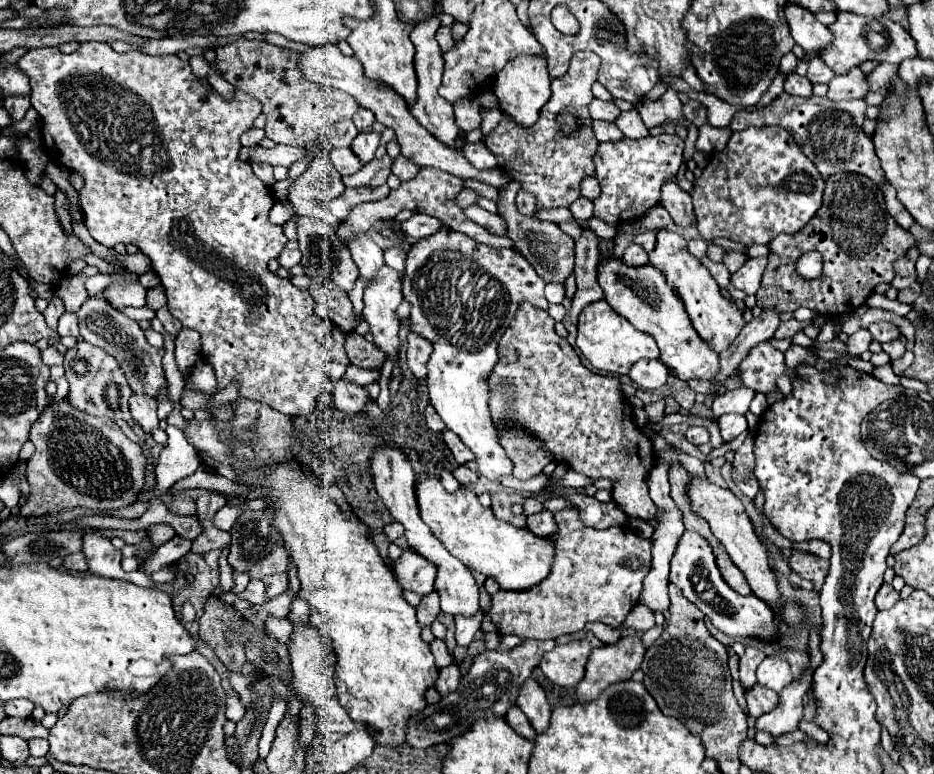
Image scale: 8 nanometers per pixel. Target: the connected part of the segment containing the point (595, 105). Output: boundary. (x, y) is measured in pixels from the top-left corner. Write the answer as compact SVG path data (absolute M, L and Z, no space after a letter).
M593 99L593 103L589 105L589 113L591 113L591 119L599 119L599 121L615 121L617 115L621 113L621 109L619 109L613 101Z

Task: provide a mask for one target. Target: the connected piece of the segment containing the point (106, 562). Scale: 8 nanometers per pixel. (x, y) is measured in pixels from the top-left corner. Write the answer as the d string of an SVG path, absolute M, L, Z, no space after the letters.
M97 531L93 533L85 533L83 535L83 553L87 557L89 563L89 571L93 575L99 577L111 577L111 579L125 579L125 581L133 581L141 587L151 587L157 591L165 591L169 593L171 587L169 585L155 585L147 579L147 575L143 571L137 573L125 573L121 569L121 551L117 551L111 541L103 535L99 535Z

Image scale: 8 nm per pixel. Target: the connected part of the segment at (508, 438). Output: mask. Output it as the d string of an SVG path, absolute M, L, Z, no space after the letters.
M495 427L495 431L513 463L513 477L531 479L551 463L551 453L533 435L525 435L525 431L501 431L501 427Z

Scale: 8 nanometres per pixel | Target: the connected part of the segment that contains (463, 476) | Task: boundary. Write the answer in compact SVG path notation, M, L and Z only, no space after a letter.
M461 465L461 467L453 469L453 471L451 471L451 475L453 475L461 485L471 485L471 483L475 483L475 481L477 481L477 473L475 473L475 471L471 471L471 469L469 469L469 467L465 467L465 465Z

